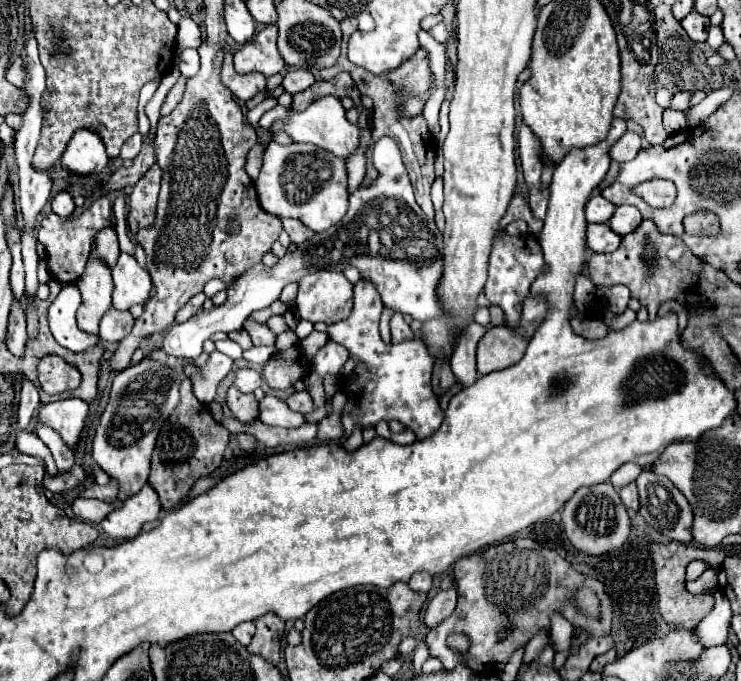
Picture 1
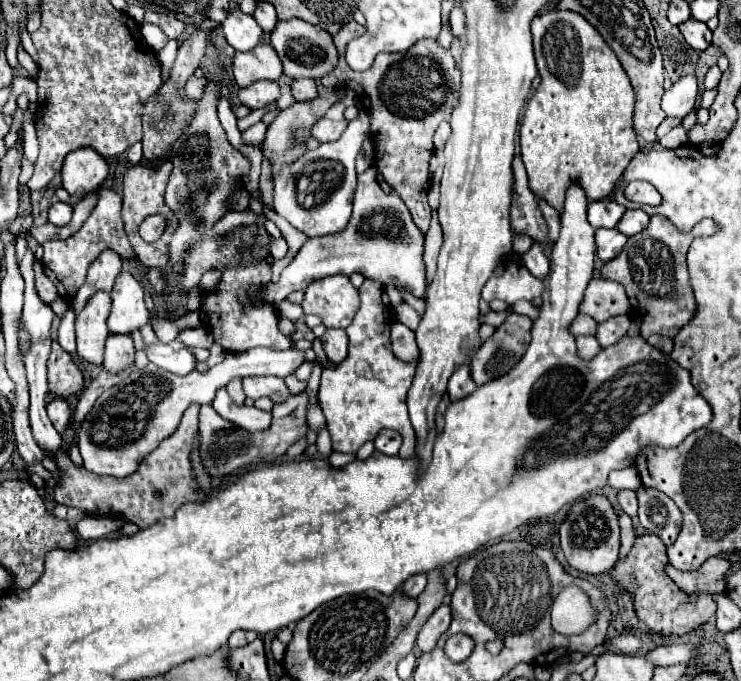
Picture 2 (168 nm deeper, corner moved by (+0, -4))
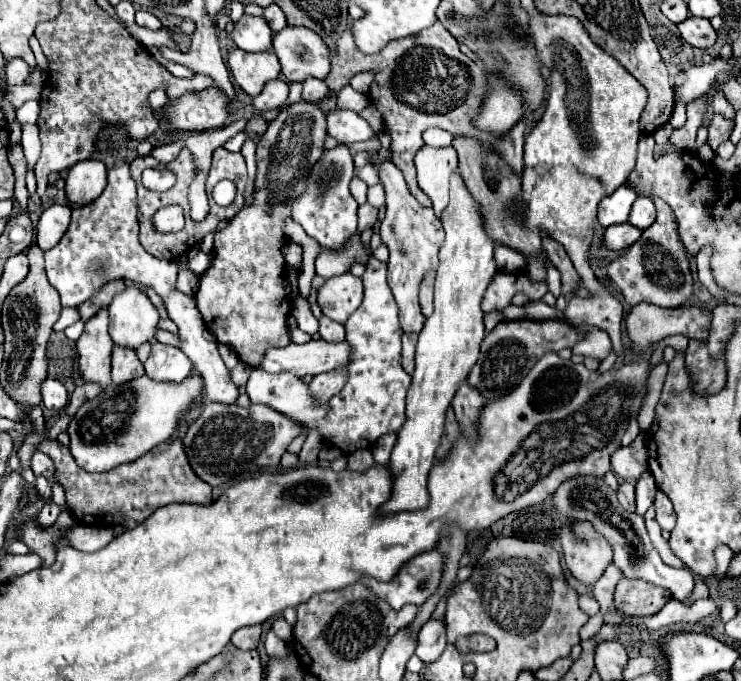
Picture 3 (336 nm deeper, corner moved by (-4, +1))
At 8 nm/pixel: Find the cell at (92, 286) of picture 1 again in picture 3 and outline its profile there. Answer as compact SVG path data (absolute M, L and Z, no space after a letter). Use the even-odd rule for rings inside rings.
M100 309L88 323L78 339L78 371L82 381L96 383L102 391L112 387L110 379L110 357L114 343L108 335L108 313Z

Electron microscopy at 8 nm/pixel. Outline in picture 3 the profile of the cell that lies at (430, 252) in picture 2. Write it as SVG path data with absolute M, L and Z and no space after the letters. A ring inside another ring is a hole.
M428 273L420 285L420 307L424 317L432 313L432 287L434 287L434 273Z

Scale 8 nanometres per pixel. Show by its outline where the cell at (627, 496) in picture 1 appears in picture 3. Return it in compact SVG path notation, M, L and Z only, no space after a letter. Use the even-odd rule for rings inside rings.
M622 481L618 485L618 503L626 509L626 511L634 511L636 499L634 499L634 485L628 481Z

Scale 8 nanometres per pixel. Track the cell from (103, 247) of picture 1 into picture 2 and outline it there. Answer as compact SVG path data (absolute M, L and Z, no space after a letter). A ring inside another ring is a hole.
M104 250L96 262L90 264L88 268L88 278L84 282L84 286L76 292L74 296L74 310L78 314L78 310L82 310L82 304L86 304L86 300L98 292L98 290L106 290L110 292L112 286L114 286L114 280L118 276L122 268L122 258L114 252L114 250Z

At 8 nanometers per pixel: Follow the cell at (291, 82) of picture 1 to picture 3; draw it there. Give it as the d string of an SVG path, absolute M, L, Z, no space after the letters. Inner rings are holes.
M308 77L304 81L304 93L302 93L302 99L308 101L308 103L318 103L322 101L326 95L328 95L328 85L320 79L314 79L314 77Z

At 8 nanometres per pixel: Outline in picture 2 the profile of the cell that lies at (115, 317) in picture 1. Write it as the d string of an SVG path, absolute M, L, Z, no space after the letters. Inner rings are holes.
M110 334L106 340L104 368L110 372L118 372L134 362L134 342L130 334Z

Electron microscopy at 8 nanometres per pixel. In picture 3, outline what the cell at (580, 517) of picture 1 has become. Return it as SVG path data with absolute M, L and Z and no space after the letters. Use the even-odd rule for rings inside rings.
M568 523L562 529L560 539L562 539L562 553L564 553L566 567L584 585L594 585L600 579L600 575L604 573L604 569L612 563L610 543L604 537L598 537L598 531L592 525L586 525L586 523Z

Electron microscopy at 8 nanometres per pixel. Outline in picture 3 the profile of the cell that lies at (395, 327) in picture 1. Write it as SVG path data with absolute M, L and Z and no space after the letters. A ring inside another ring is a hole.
M404 333L402 335L402 367L406 373L412 375L414 371L414 349L416 349L416 333Z

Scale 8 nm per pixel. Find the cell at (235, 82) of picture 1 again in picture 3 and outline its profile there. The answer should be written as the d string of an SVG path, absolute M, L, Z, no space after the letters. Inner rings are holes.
M282 79L268 81L258 97L254 97L254 107L258 111L270 111L270 109L282 109L288 99L288 83Z

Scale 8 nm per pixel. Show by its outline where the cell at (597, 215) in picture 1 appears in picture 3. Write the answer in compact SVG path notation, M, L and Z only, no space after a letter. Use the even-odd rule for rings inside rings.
M622 185L618 191L608 195L598 207L598 223L602 227L610 227L616 223L626 223L630 215L630 207L638 195L634 189Z

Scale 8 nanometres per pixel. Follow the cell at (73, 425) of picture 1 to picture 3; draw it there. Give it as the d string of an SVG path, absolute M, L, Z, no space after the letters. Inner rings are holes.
M44 379L42 381L42 405L48 409L48 411L62 411L68 403L68 393L64 389L64 385L58 381L58 379Z

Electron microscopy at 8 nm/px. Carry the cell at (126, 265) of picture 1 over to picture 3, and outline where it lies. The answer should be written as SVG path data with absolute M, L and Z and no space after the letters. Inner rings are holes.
M126 287L114 297L110 309L110 337L114 345L138 349L150 341L158 327L158 309L138 287Z

